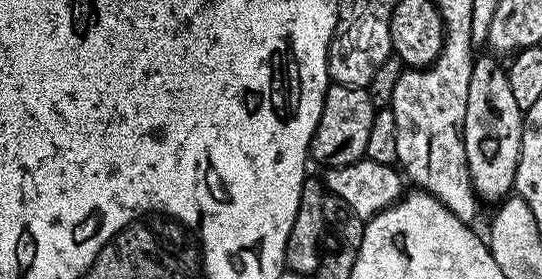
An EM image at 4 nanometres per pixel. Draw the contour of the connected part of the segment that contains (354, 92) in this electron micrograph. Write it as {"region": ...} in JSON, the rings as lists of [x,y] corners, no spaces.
{"region":[[[332,83],[324,95],[322,113],[312,134],[311,162],[321,163],[321,168],[331,169],[345,167],[363,159],[366,153],[366,141],[370,138],[370,125],[374,125],[377,110],[365,88]]]}

